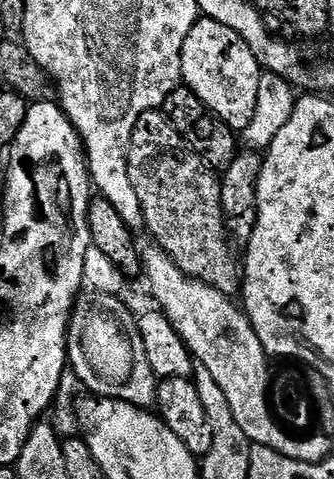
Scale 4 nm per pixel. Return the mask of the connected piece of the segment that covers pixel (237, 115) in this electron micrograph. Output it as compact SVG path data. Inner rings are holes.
M201 17L194 28L190 28L190 36L186 36L186 44L182 48L182 72L183 85L194 91L232 131L243 132L250 120L254 120L262 67L238 32L212 18Z

